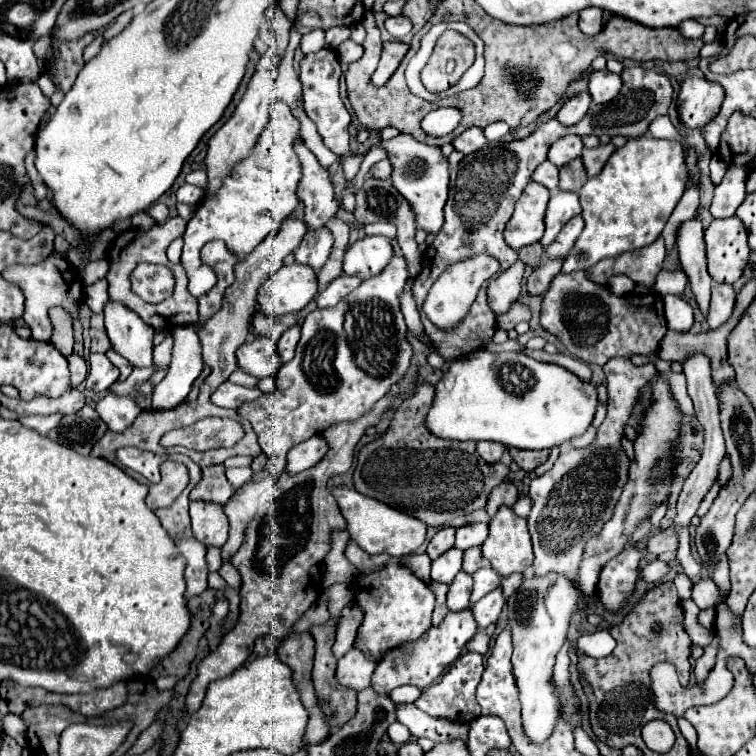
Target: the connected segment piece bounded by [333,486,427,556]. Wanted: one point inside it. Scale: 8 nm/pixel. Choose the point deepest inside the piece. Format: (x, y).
(377, 528)

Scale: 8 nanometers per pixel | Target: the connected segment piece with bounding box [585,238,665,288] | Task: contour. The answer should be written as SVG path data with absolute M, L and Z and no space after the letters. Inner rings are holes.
M657 238L653 244L649 244L645 248L623 252L615 258L601 260L599 264L587 268L585 272L587 272L587 276L591 276L591 280L595 280L595 284L605 284L607 282L605 272L607 272L607 276L625 274L635 284L653 288L655 286L655 276L663 268L661 266L663 258L665 258L663 238Z

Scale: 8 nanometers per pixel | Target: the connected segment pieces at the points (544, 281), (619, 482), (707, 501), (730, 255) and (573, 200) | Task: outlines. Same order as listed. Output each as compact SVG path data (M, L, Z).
M545 258L545 262L529 276L527 280L527 292L529 294L545 294L551 280L561 272L565 258Z
M615 357L603 366L607 378L607 418L597 430L597 438L587 448L563 450L555 460L553 468L533 478L529 494L533 498L533 510L529 514L529 532L533 538L533 572L537 576L557 572L563 576L575 576L585 542L601 530L611 518L613 508L621 496L621 488L627 480L629 458L621 448L623 428L633 410L639 388L645 386L655 374L653 364L635 366L629 358Z
M715 480L715 484L711 486L711 490L705 494L705 498L703 498L703 501L700 504L700 507L697 511L697 514L699 517L704 515L704 512L708 512L709 508L713 504L713 498L717 496L717 492L719 492L719 488L721 488L721 484L719 484L719 480Z
M737 216L713 220L705 230L709 274L715 282L733 284L749 262L747 230Z
M555 190L551 194L549 206L547 206L547 214L545 214L545 234L541 238L543 248L547 248L547 244L551 244L555 240L555 236L559 234L563 224L569 222L577 214L581 214L581 206L579 206L577 194L575 192Z

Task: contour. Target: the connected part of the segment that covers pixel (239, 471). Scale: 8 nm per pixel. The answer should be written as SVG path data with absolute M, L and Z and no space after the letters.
M227 468L225 476L235 488L239 488L241 484L245 484L253 476L253 470L251 468Z

